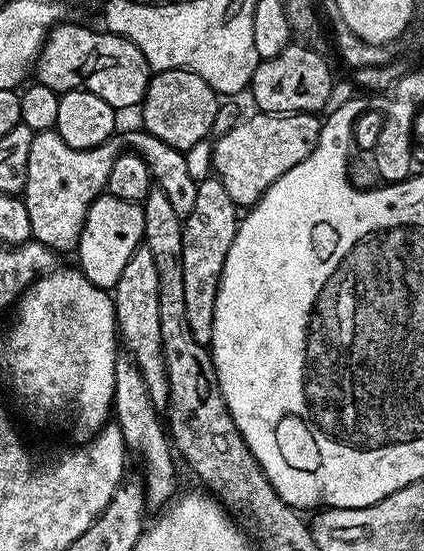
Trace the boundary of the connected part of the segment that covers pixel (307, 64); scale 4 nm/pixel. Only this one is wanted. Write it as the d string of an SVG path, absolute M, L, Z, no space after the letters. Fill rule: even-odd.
M291 43L280 55L259 60L256 71L250 80L249 96L254 96L254 101L259 110L264 113L313 113L325 110L328 95L332 91L336 77L330 74L330 65L327 58L317 53L314 48L301 43Z

